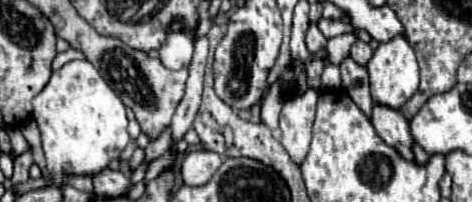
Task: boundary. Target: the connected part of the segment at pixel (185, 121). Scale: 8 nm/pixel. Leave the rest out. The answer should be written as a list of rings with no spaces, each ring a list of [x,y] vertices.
[[[199,37],[195,41],[195,53],[193,59],[189,63],[189,77],[187,77],[187,87],[185,87],[185,97],[181,99],[175,115],[173,115],[173,123],[171,123],[171,151],[175,149],[175,141],[183,139],[183,135],[191,129],[195,115],[199,111],[199,103],[201,103],[201,93],[203,93],[203,75],[205,75],[205,63],[207,63],[207,51],[209,51],[209,43],[207,37]]]

